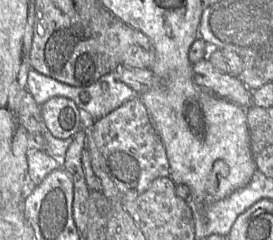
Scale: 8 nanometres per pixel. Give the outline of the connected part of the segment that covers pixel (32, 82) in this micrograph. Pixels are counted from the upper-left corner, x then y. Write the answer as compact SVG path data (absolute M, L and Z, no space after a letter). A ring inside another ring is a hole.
M30 69L27 75L27 89L35 102L41 106L48 99L53 97L65 97L71 99L79 110L84 110L87 102L82 102L80 95L86 87L74 87L51 77L45 76L34 69Z

